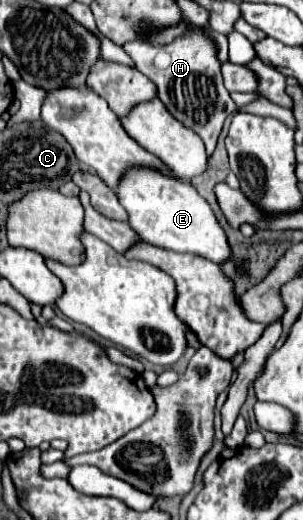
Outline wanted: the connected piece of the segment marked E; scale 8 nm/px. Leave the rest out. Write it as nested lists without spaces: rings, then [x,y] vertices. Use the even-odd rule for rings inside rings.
[[[135,168],[121,178],[117,196],[129,212],[129,226],[141,236],[143,242],[179,254],[197,254],[215,264],[225,264],[231,258],[225,230],[221,228],[207,200],[201,198],[189,182],[169,178],[149,168]]]

